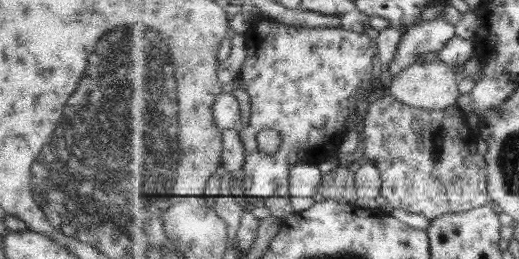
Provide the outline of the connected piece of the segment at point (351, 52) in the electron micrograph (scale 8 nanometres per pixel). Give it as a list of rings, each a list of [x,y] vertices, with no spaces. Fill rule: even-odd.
[[[262,16],[253,21],[244,38],[247,55],[238,74],[251,104],[249,123],[238,128],[246,149],[245,165],[240,173],[245,197],[262,200],[272,196],[291,196],[291,170],[299,162],[319,165],[330,158],[328,144],[332,142],[332,132],[342,132],[348,124],[348,116],[344,114],[350,112],[350,98],[363,88],[365,91],[361,92],[358,100],[367,97],[375,86],[377,41],[366,33],[350,29],[294,26]],[[264,128],[273,128],[282,137],[281,147],[271,155],[265,155],[257,141],[258,133]]]

